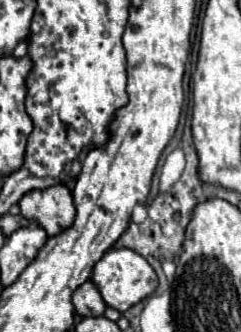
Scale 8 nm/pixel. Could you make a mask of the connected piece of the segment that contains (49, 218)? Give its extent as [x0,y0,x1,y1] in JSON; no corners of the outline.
[21,185,75,237]

